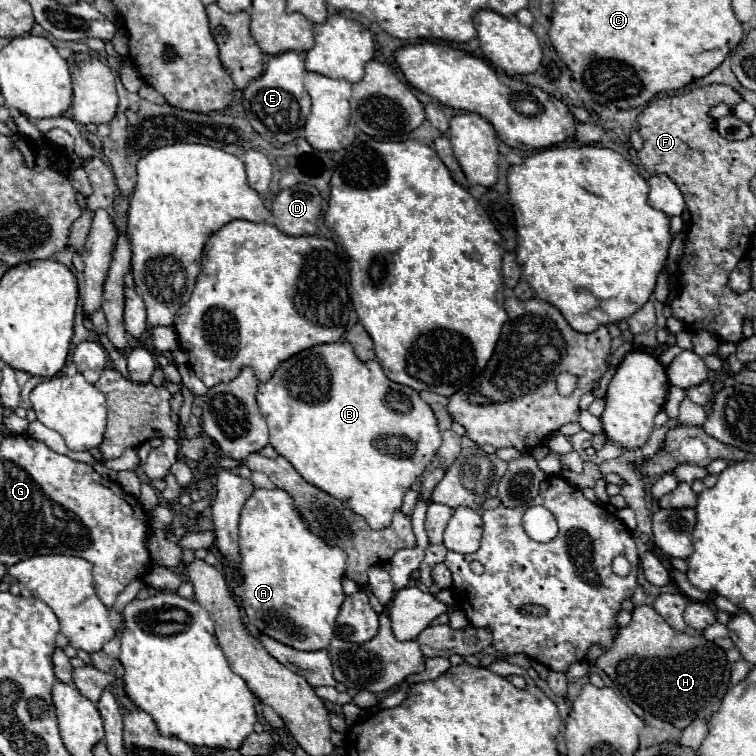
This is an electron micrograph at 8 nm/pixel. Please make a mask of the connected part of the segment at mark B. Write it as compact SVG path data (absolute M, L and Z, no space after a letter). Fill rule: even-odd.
M350 342L320 344L288 358L268 382L258 384L256 400L270 430L270 444L284 456L298 474L338 498L348 510L364 516L374 528L386 528L394 512L402 506L406 488L426 470L442 442L432 408L416 390L392 382L376 360L360 362Z

